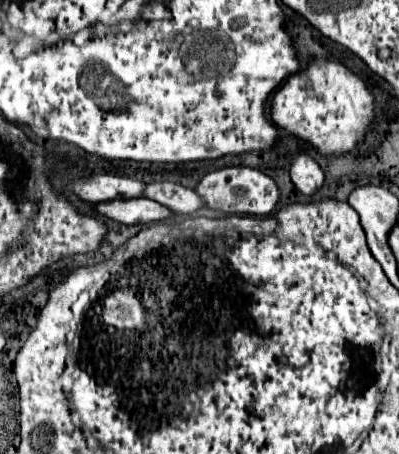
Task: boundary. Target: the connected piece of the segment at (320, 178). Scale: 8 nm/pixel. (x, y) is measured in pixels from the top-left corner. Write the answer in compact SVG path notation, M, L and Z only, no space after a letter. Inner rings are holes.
M297 154L291 162L291 180L301 194L313 196L323 186L325 174L313 158L307 154Z

